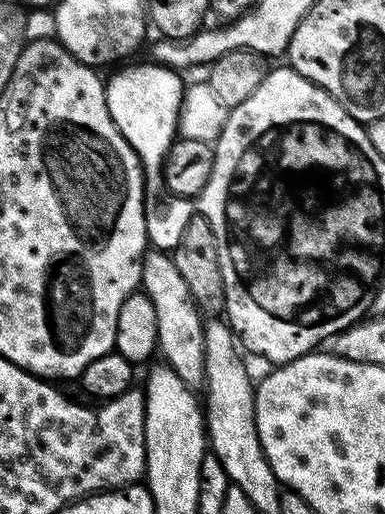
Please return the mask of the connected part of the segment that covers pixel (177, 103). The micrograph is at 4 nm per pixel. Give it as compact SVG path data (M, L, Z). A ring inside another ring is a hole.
M155 61L147 62L137 67L121 66L121 71L112 80L107 80L104 96L114 125L134 148L144 169L144 216L149 244L153 248L171 252L182 237L186 221L190 221L194 214L193 200L171 193L164 179L165 159L178 135L186 83L171 67L161 66Z

